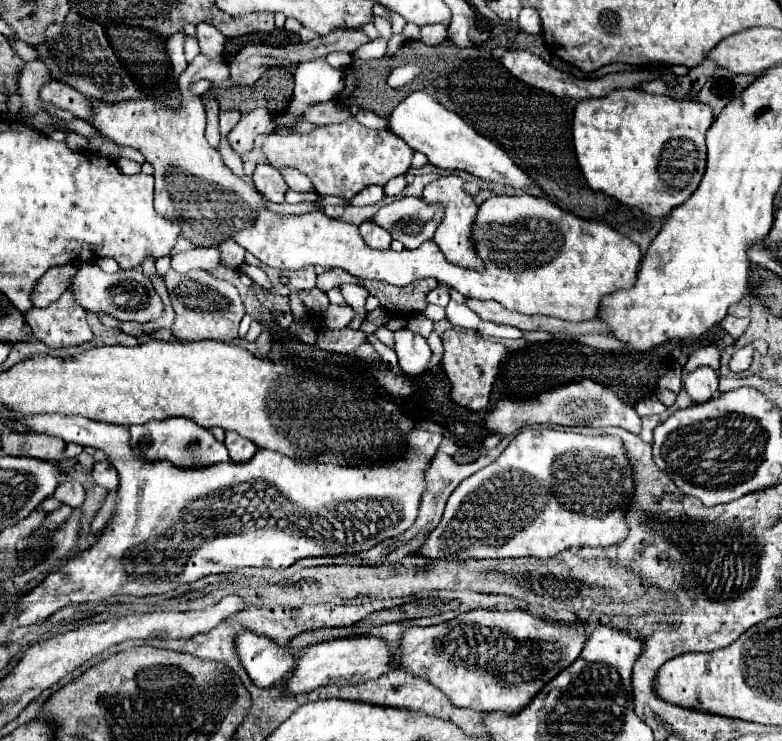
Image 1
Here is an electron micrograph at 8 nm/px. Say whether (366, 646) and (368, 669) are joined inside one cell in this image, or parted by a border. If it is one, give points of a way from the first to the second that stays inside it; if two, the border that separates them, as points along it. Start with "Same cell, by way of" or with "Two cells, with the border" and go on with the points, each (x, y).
Same cell, by way of (370, 658)

